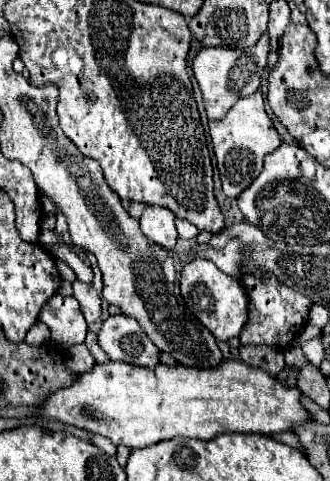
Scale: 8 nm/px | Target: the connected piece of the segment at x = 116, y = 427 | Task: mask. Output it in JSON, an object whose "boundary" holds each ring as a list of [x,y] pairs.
{"boundary":[[[224,359],[220,365],[210,369],[186,367],[186,365],[162,365],[158,363],[154,369],[134,367],[120,361],[110,361],[106,365],[96,365],[90,373],[82,373],[78,381],[66,389],[58,389],[48,397],[44,405],[40,405],[42,417],[58,419],[62,423],[70,423],[74,427],[86,429],[90,433],[98,433],[102,437],[112,439],[114,445],[148,447],[162,439],[172,437],[196,437],[196,439],[212,439],[218,433],[262,433],[276,435],[294,431],[294,427],[312,421],[310,413],[302,405],[302,393],[298,387],[286,387],[276,377],[264,373],[258,367],[250,367],[242,361]]]}

